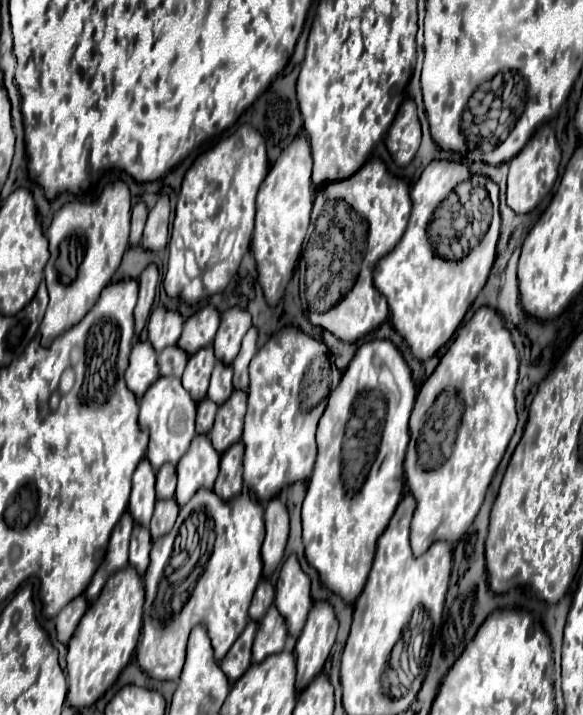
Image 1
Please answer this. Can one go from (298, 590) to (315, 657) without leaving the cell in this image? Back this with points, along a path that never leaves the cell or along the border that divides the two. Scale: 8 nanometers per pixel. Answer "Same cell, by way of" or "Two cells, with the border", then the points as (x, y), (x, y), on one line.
Two cells, with the border (294, 641), (296, 641), (299, 638), (300, 632), (303, 632), (304, 624), (307, 622), (309, 611), (312, 609), (314, 602)

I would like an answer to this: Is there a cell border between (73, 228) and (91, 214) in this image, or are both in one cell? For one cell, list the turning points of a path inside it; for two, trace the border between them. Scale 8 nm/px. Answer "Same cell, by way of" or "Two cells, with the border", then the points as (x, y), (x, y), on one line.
Same cell, by way of (82, 219)

